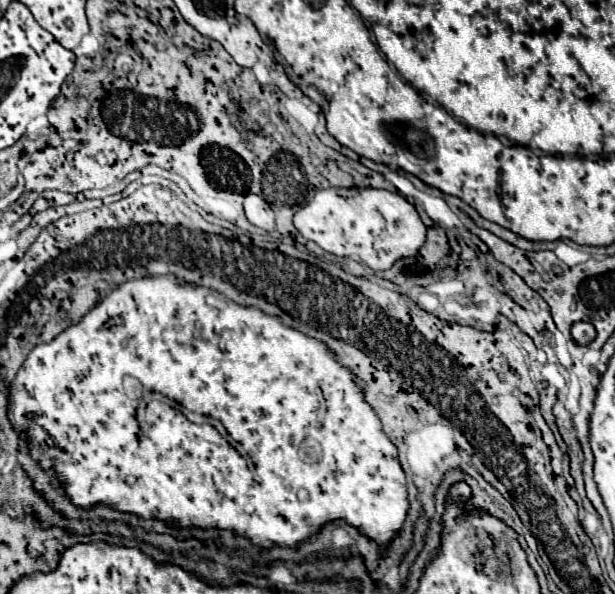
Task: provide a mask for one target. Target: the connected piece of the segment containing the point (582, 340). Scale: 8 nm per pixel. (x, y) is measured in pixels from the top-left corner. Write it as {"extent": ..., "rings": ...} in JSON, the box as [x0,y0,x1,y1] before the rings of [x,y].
{"extent":[572,323,596,345],"rings":[[[576,323],[576,325],[572,327],[572,337],[574,337],[574,341],[580,343],[580,345],[590,343],[590,341],[594,339],[594,335],[596,335],[596,331],[594,331],[594,327],[592,327],[590,323]]]}

